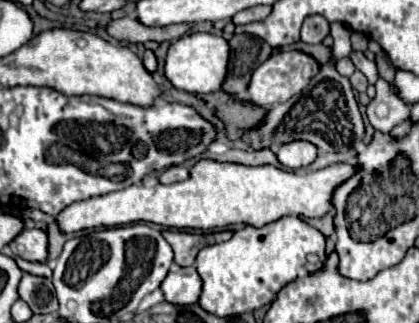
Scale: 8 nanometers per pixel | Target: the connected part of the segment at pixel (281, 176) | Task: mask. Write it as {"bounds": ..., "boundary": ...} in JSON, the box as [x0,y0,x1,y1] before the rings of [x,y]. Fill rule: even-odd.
{"bounds":[55,160,355,234],"boundary":[[[199,160],[191,168],[187,180],[169,186],[155,184],[151,188],[133,184],[125,190],[109,192],[107,196],[75,202],[67,206],[55,220],[63,234],[71,234],[89,228],[111,228],[133,222],[153,222],[167,228],[215,230],[237,222],[263,226],[279,220],[281,216],[319,218],[331,210],[331,188],[347,180],[351,172],[355,172],[355,166],[351,164],[337,164],[317,172],[295,174],[269,164],[253,168],[229,162],[223,164],[213,160]]]}

